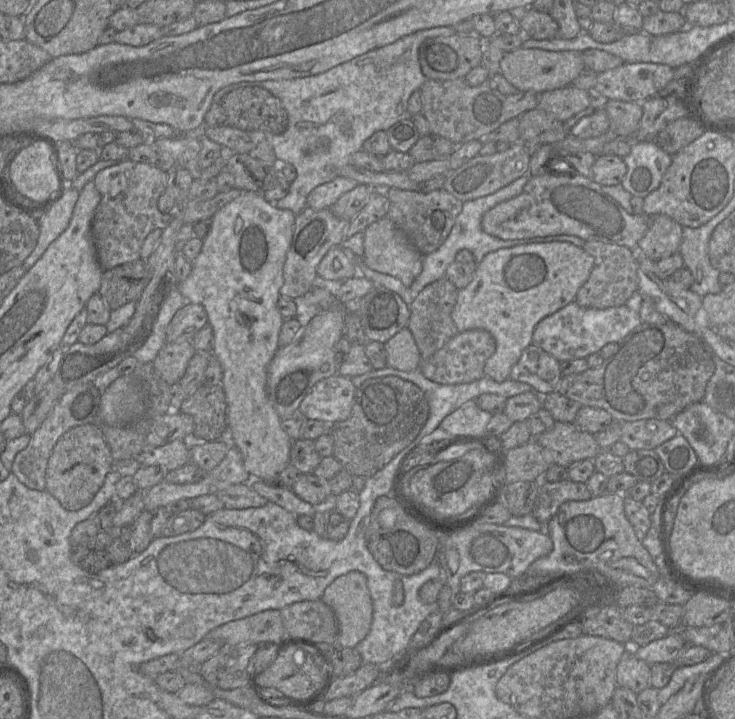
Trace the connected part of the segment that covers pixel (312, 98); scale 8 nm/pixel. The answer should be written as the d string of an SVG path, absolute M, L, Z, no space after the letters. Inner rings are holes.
M446 26L419 30L313 76L289 80L233 83L217 91L213 96L212 103L219 105L226 94L244 87L263 88L280 99L287 112L288 126L281 135L267 134L267 143L272 147L278 164L291 164L295 167L296 178L290 184L289 193L278 200L275 206L279 209L291 210L297 215L307 207L307 198L310 192L317 186L338 177L338 171L350 164L351 156L362 150L363 143L370 136L377 131L387 131L401 120L410 119L408 99L415 90L420 89L427 79L423 75L419 63L419 48L428 38L450 36L453 33L453 27Z

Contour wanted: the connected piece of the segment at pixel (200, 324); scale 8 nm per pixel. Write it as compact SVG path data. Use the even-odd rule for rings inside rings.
M186 302L170 322L166 342L192 341L206 325L208 325L208 317L204 307L200 304Z

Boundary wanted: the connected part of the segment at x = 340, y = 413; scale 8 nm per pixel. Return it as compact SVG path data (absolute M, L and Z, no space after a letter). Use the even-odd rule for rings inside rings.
M339 373L317 382L304 397L298 416L326 424L346 420L352 412L356 387Z

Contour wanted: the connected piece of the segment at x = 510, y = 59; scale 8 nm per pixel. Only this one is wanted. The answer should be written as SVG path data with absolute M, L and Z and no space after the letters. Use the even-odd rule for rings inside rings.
M518 48L505 53L500 61L500 73L518 90L543 93L568 86L585 69L582 52L575 50L547 51Z

